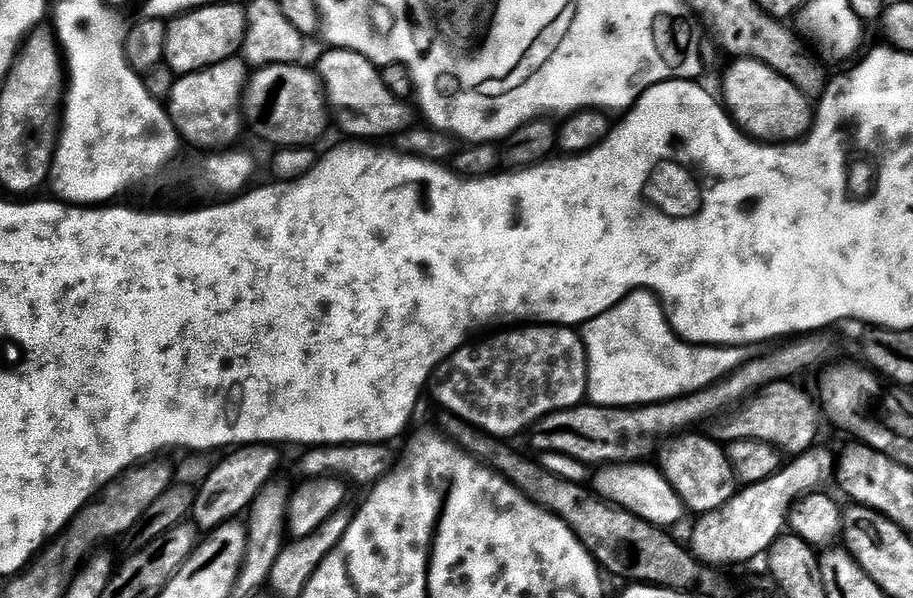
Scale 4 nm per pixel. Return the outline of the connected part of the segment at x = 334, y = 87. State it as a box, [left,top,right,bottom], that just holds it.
[318,48,413,142]

